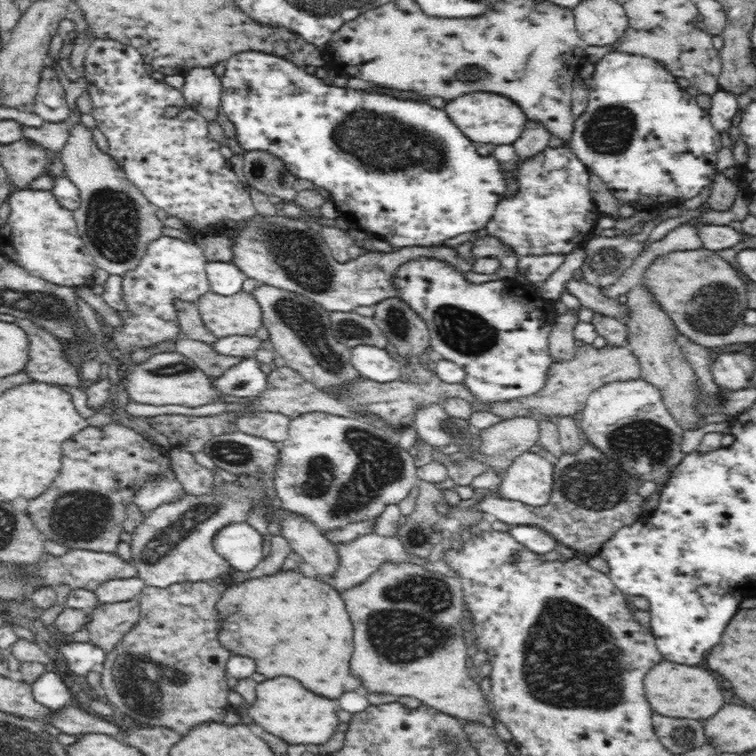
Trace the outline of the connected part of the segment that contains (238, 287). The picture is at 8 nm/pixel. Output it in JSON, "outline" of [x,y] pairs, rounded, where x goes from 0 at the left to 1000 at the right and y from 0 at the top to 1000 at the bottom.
{"outline":[[[275,347],[272,358],[279,385],[294,392],[304,392],[317,386],[320,384],[320,373],[327,368],[306,347]]]}

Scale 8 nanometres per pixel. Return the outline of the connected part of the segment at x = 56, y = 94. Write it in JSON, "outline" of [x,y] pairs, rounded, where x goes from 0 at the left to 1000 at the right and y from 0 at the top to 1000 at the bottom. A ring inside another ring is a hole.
{"outline":[[[63,85],[56,91],[54,106],[50,112],[52,120],[48,123],[41,146],[50,151],[61,163],[79,163],[93,153],[93,143],[87,136],[85,114],[75,103],[74,94]]]}

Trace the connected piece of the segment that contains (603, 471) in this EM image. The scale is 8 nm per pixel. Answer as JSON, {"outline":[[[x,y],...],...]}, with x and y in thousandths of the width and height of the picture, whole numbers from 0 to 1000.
{"outline":[[[783,586],[771,587],[765,599],[746,599],[738,606],[738,611],[731,615],[731,649],[728,663],[720,669],[704,671],[685,661],[657,657],[648,652],[635,671],[640,677],[653,680],[660,689],[669,693],[714,697],[720,702],[725,702],[725,708],[730,708],[738,718],[759,726],[765,733],[778,734],[778,738],[792,734],[799,720],[811,712],[810,709],[815,702],[819,702],[823,697],[837,696],[847,687],[854,659],[844,655],[841,649],[849,643],[851,638],[833,631],[816,611],[807,608],[799,599],[794,599]]]}

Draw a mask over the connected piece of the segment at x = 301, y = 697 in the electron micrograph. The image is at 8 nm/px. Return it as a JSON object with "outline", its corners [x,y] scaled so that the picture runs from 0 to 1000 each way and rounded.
{"outline":[[[381,894],[349,899],[339,907],[339,929],[331,931],[328,944],[351,967],[370,974],[382,984],[429,984],[444,968],[450,952],[444,947],[444,926],[429,926],[415,915],[407,915],[394,899]]]}

